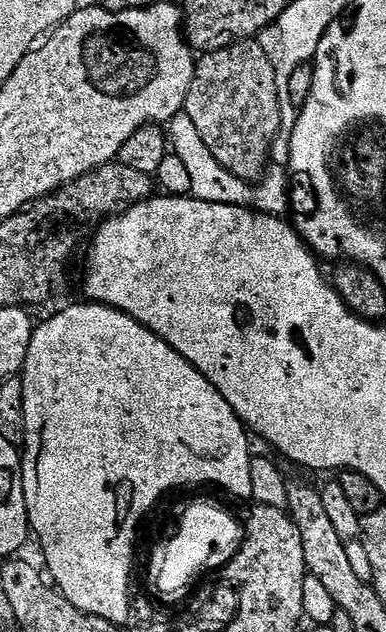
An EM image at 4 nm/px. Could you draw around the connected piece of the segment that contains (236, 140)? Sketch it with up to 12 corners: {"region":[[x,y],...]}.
{"region":[[259,41],[197,61],[183,113],[215,160],[259,179],[282,87]]}

